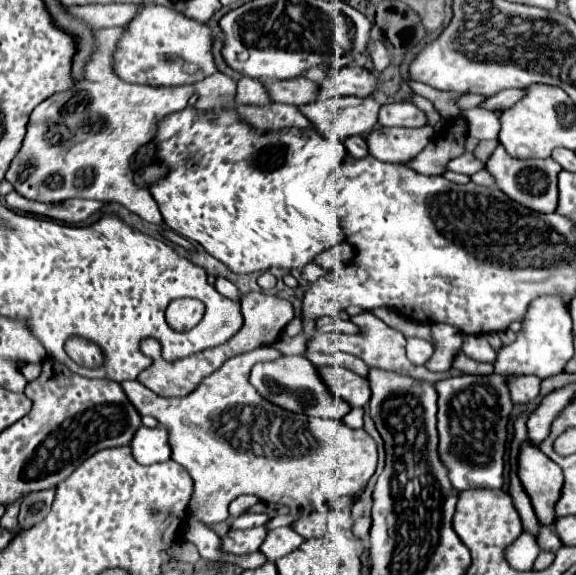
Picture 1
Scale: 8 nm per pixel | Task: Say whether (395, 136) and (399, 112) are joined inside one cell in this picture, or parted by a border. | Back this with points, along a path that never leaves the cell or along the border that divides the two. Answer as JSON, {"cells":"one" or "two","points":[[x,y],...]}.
{"cells":"two","points":[[378,126],[416,128],[424,127],[426,124],[430,123]]}

